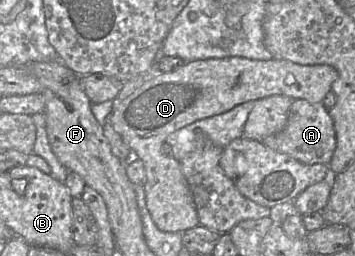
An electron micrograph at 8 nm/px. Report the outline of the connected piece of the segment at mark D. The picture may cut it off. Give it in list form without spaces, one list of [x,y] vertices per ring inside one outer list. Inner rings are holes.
[[[243,57],[195,60],[174,71],[151,75],[112,110],[108,120],[144,164],[146,205],[157,228],[163,232],[184,232],[200,224],[180,162],[162,151],[169,134],[244,102],[273,95],[323,103],[338,76],[337,70],[326,64],[300,65],[275,58],[264,61]]]

